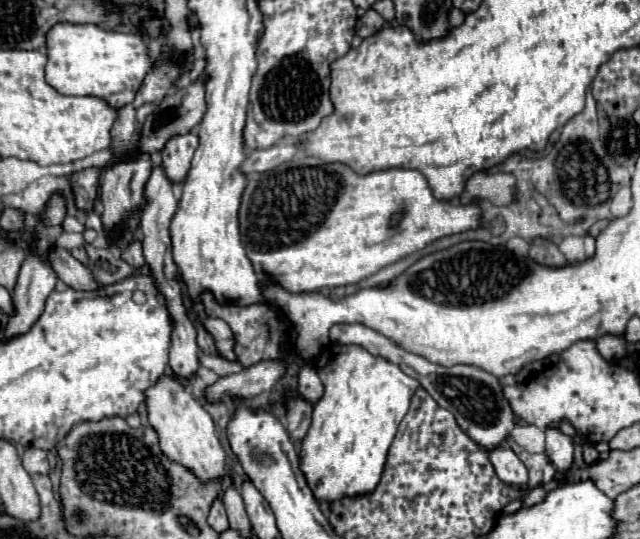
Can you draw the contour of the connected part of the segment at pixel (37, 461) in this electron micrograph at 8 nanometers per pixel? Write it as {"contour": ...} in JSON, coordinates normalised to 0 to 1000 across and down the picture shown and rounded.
{"contour":[[[41,831],[38,846],[34,846],[34,861],[38,861],[41,876],[47,876],[47,879],[75,879],[75,872],[78,872],[72,839],[59,835],[59,831]]]}

